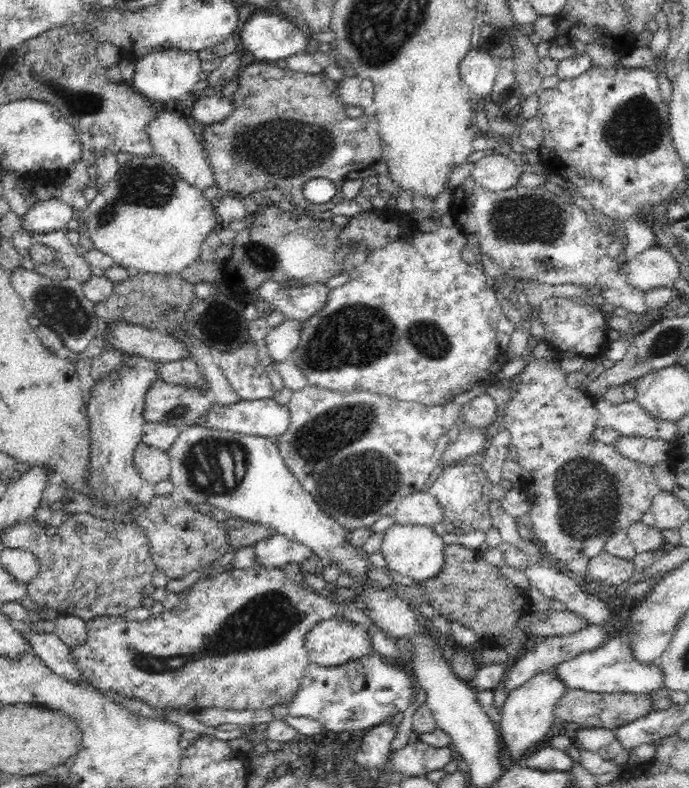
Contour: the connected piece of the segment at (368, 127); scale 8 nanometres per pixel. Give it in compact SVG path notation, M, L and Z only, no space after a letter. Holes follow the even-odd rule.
M249 60L238 73L238 89L233 93L234 111L224 120L204 128L204 148L207 160L214 170L216 186L222 192L228 192L240 198L248 198L253 192L278 189L284 198L300 208L300 212L320 214L322 210L332 210L335 204L344 200L342 187L349 172L370 169L382 159L379 123L371 112L359 118L346 115L343 100L335 94L338 82L320 74L304 74L288 67L280 68L273 62ZM328 178L334 182L336 193L332 200L324 204L312 204L306 200L303 190L308 180Z

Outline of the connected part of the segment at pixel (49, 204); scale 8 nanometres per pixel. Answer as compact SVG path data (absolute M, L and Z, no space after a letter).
M54 196L45 202L38 201L34 203L28 212L22 216L21 228L30 234L66 230L73 225L73 219L74 213L72 213L72 205L68 205L60 198Z

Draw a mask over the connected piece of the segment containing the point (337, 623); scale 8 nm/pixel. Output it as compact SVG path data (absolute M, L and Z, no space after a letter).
M339 614L316 624L305 638L310 663L320 667L339 666L374 654L370 633Z

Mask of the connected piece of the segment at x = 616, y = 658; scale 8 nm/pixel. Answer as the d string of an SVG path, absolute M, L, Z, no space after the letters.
M625 632L612 636L598 649L584 652L571 660L562 662L556 667L556 677L566 685L566 688L602 694L632 693L636 695L650 694L665 690L664 675L658 667L658 662L642 665L634 659L630 643L626 642Z

